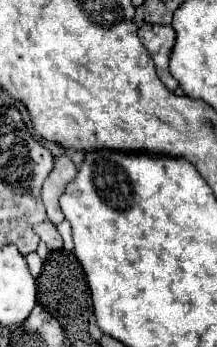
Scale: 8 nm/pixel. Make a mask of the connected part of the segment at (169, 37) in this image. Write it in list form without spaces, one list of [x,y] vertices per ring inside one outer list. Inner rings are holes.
[[[145,23],[139,29],[139,39],[145,45],[145,49],[149,51],[151,59],[155,61],[159,79],[165,83],[167,89],[175,91],[179,87],[179,83],[169,73],[169,55],[171,55],[171,49],[175,45],[175,29],[171,25],[163,27],[163,25]]]

